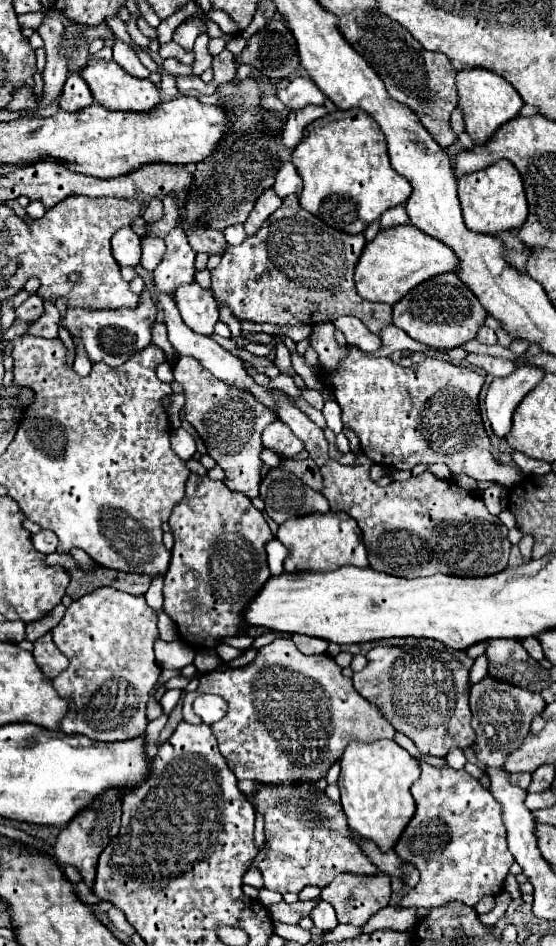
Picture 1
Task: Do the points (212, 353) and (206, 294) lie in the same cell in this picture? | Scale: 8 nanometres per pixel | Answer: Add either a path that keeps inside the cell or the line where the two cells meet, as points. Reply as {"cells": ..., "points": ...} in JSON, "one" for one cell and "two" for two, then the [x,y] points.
{"cells":"two","points":[[173,294],[182,321],[184,321],[184,323],[186,323],[186,325],[190,327],[192,331],[194,331],[194,333],[210,336]]}

